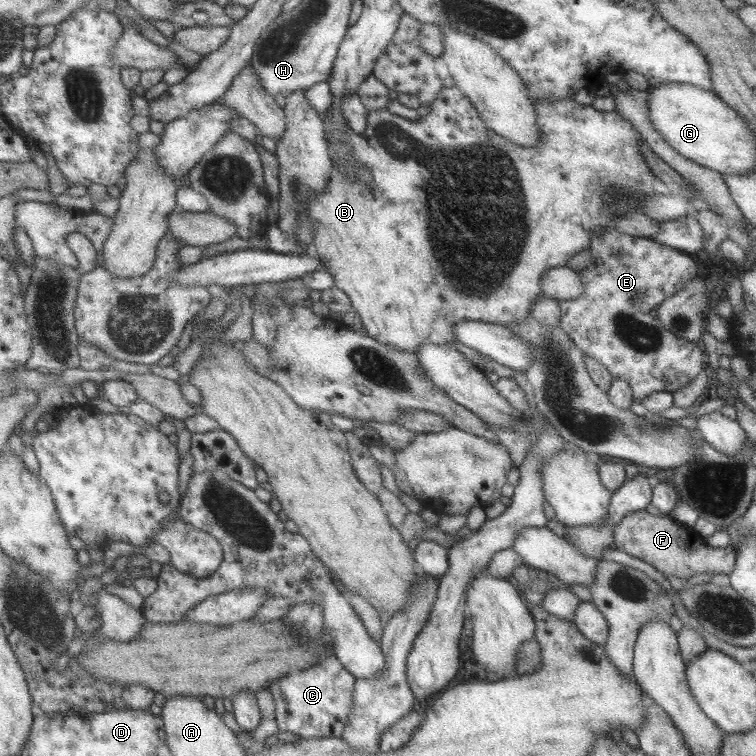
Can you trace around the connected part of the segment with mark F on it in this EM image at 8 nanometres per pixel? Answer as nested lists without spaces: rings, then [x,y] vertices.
[[[645,509],[625,514],[613,528],[613,548],[653,565],[667,576],[685,581],[692,574],[709,572],[729,575],[733,570],[736,551],[731,546],[711,547],[692,528],[682,526],[668,515],[655,516]]]

